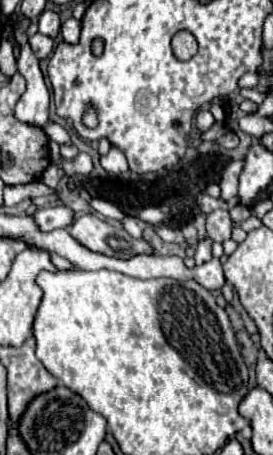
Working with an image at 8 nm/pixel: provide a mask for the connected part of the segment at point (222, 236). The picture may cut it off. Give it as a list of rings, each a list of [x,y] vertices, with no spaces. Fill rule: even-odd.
[[[214,210],[206,218],[206,232],[214,242],[224,242],[232,234],[230,214],[226,210]]]

